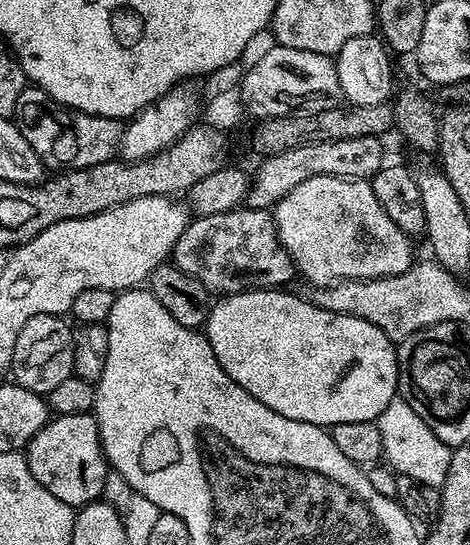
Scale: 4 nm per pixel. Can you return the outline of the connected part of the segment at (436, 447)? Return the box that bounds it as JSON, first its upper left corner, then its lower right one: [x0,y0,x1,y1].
[375,399,453,487]

